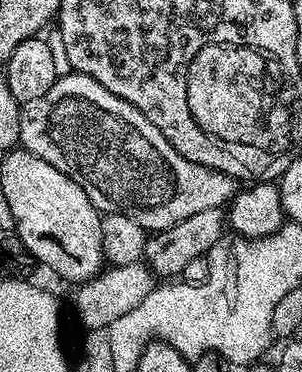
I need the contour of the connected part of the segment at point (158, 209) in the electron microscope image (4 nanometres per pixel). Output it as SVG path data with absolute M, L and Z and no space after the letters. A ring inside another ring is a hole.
M60 74L45 97L22 104L19 112L22 150L33 153L41 161L49 161L53 169L67 175L88 195L95 197L100 191L115 206L112 208L116 212L130 215L147 233L168 230L173 224L193 217L193 213L201 213L201 209L222 208L235 198L237 183L231 176L181 157L181 153L165 141L161 129L129 105L129 101L109 93L109 89L93 77L70 74Z

